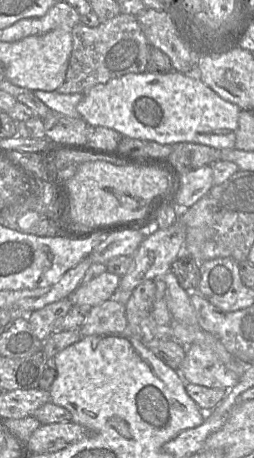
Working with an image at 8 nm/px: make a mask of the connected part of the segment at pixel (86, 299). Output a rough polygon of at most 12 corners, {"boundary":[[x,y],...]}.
{"boundary":[[111,272],[81,283],[73,305],[100,305],[113,297],[120,280]]}

